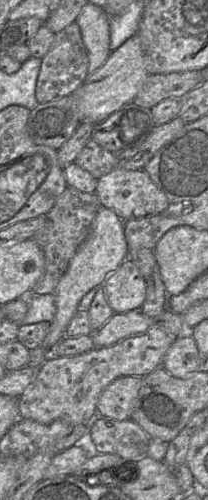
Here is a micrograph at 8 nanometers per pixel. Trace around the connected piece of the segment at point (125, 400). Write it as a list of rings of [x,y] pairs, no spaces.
[[[123,376],[112,381],[101,393],[97,412],[116,420],[131,418],[142,377]]]

